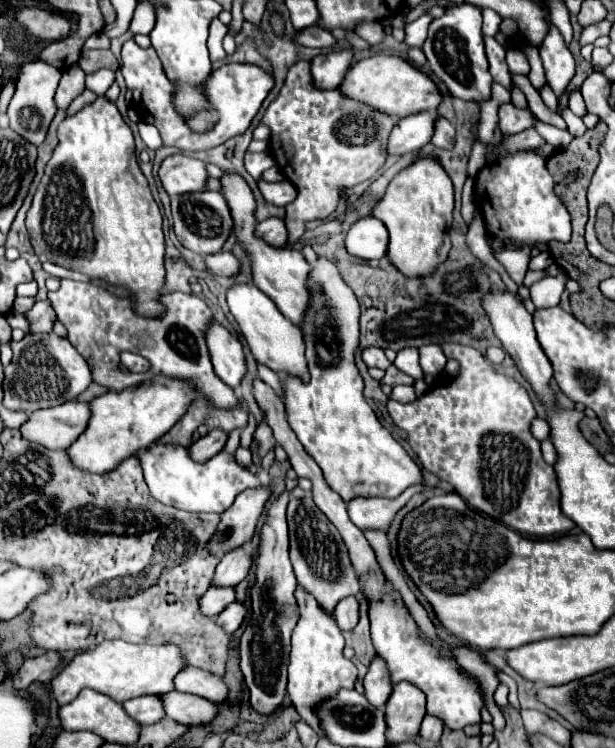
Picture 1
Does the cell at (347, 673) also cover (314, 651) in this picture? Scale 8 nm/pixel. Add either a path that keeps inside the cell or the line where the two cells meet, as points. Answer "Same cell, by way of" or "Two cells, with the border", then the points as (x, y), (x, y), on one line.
Same cell, by way of (345, 670)

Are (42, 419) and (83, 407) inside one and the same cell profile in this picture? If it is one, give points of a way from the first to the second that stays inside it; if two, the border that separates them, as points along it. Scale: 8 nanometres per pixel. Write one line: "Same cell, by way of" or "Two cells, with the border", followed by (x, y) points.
Same cell, by way of (45, 417)

